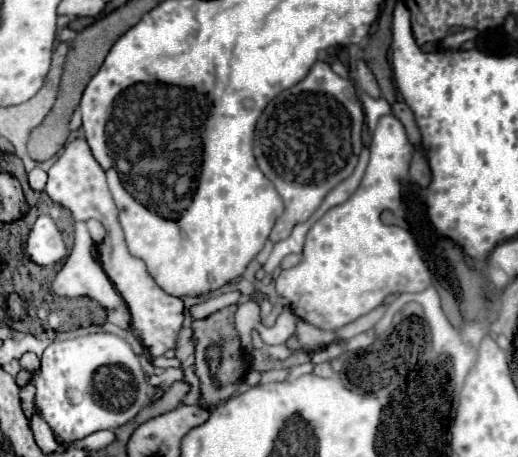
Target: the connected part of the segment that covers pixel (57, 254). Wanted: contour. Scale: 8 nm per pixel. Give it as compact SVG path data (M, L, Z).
M40 215L24 241L24 255L36 265L54 265L66 257L60 229L48 215Z

